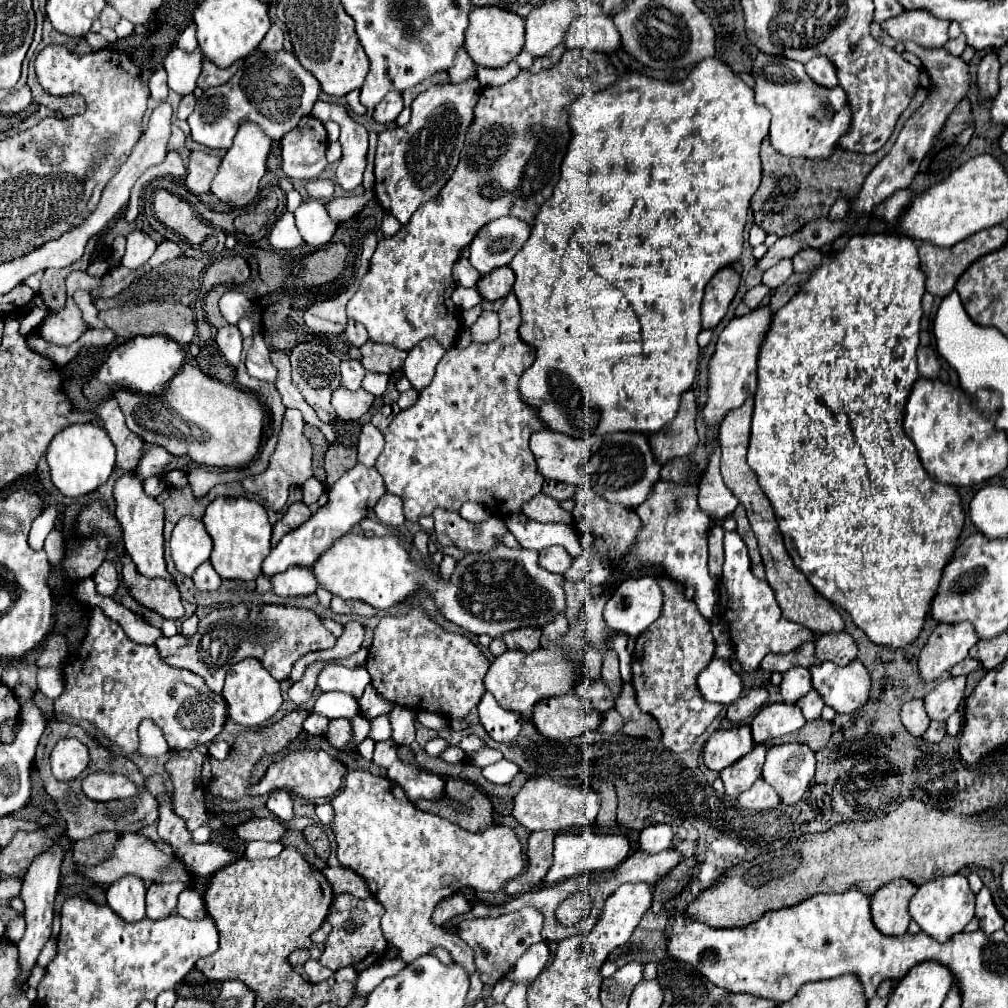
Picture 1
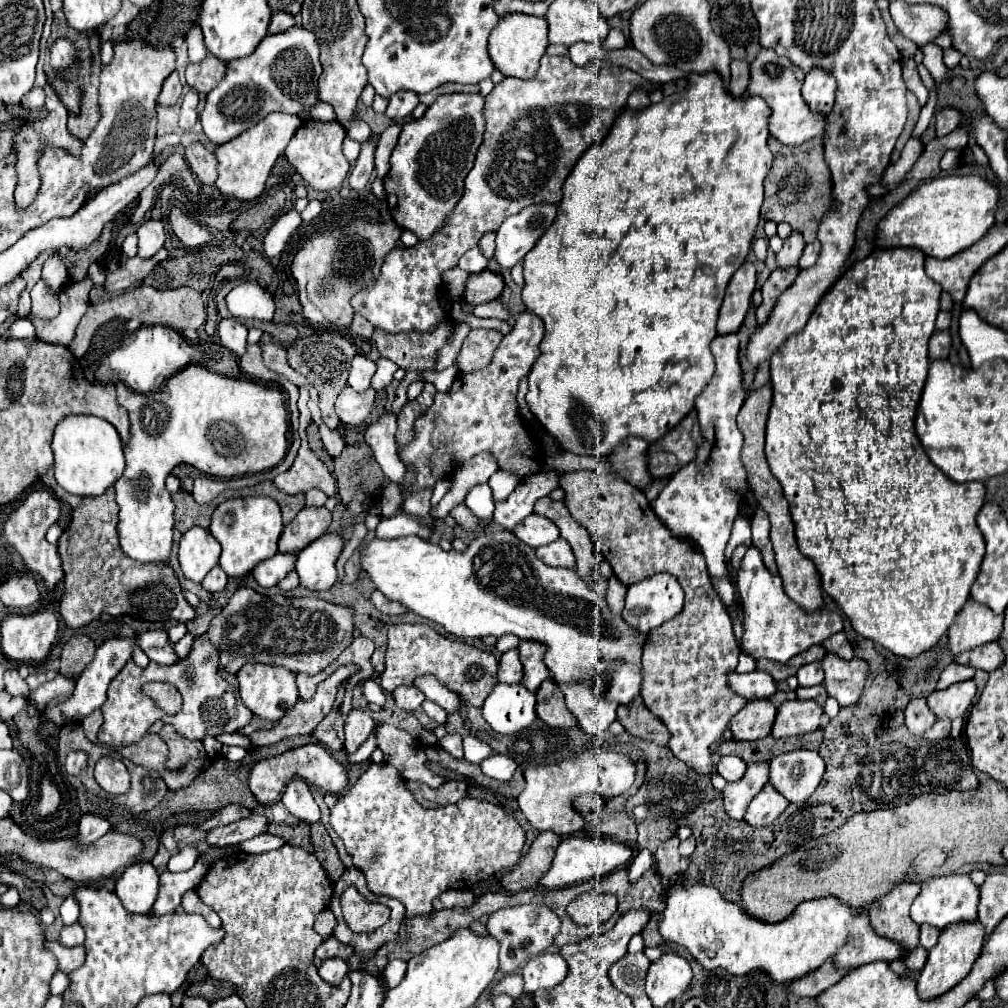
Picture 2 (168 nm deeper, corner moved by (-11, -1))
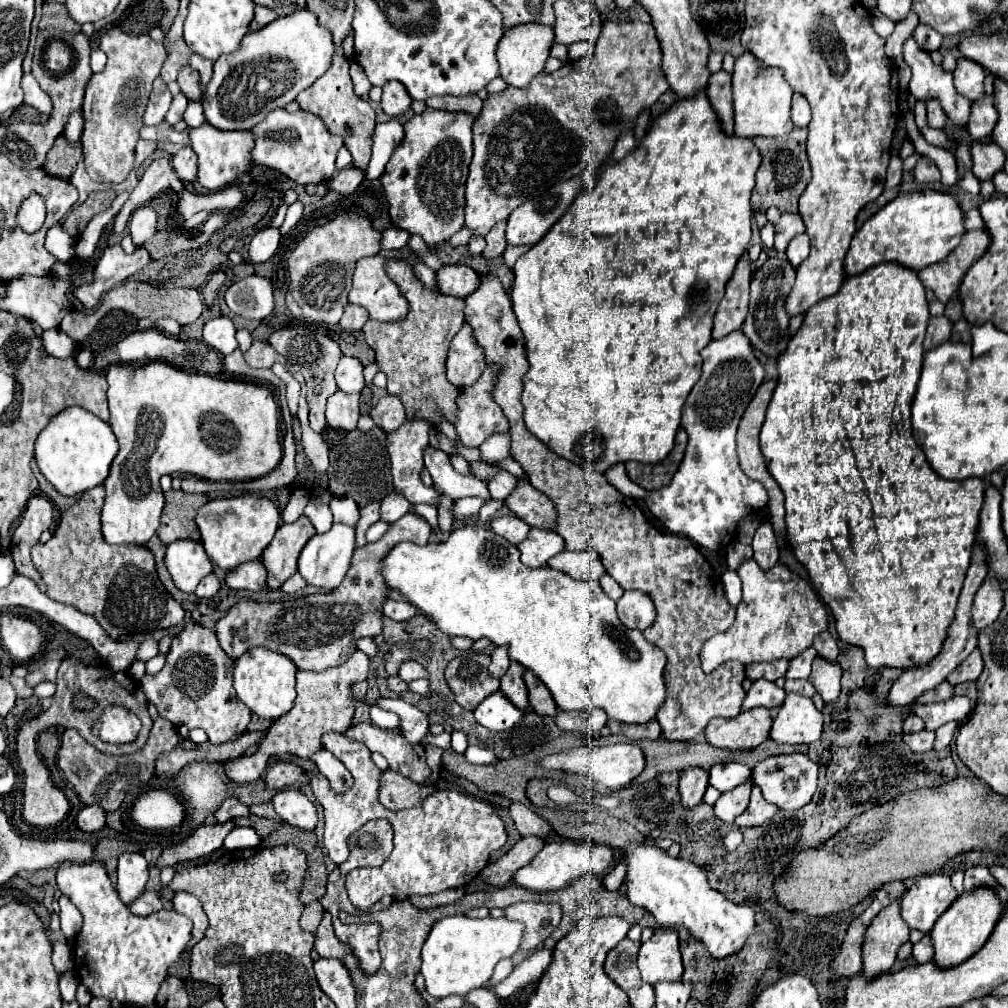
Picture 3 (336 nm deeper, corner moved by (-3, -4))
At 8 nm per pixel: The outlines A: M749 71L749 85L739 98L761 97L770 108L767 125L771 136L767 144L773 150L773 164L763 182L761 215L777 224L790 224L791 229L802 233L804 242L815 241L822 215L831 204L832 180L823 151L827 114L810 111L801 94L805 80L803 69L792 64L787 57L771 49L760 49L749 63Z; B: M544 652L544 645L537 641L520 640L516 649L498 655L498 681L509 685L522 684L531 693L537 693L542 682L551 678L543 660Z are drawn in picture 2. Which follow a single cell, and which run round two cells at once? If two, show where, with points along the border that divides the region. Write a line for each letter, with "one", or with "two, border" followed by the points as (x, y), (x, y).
A: two, border (771, 136), (785, 145), (800, 144), (813, 137), (822, 138)
B: two, border (517, 648), (522, 667), (521, 683)

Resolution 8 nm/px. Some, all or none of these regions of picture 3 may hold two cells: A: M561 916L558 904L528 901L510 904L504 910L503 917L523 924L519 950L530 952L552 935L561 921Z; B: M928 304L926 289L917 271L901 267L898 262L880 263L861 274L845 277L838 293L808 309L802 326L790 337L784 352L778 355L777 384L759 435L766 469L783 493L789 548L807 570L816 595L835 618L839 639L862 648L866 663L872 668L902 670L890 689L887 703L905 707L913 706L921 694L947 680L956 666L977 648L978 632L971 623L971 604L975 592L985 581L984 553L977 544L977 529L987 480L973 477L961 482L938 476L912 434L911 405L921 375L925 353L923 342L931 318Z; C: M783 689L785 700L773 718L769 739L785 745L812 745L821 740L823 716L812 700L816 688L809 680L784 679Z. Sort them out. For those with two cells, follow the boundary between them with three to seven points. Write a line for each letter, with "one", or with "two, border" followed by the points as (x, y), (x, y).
A: one
B: two, border (976, 542), (954, 605), (954, 615), (938, 651), (930, 661), (902, 670)
C: two, border (786, 693), (801, 693), (811, 698)

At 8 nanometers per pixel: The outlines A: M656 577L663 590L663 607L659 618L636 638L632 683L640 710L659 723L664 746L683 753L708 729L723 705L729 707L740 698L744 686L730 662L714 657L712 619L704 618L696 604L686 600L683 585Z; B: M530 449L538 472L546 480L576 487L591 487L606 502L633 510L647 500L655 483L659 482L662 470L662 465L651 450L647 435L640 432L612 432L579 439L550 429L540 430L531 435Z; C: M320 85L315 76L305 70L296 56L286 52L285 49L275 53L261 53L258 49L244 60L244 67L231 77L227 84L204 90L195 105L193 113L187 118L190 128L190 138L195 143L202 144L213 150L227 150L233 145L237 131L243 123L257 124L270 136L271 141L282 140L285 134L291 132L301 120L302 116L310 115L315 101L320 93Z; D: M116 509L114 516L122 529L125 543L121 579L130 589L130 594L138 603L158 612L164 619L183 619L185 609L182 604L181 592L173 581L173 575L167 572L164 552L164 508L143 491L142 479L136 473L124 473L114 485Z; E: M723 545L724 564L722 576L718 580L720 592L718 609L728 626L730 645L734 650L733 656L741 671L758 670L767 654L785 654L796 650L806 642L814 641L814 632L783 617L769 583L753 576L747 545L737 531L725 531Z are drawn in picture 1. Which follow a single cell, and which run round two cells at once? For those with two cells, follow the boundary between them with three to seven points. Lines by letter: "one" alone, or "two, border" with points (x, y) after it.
A: two, border (714, 657), (695, 677), (695, 682), (698, 693), (707, 702), (719, 703), (722, 706)
B: one
C: one
D: two, border (125, 556), (130, 558), (135, 568), (143, 575), (172, 581)
E: one

